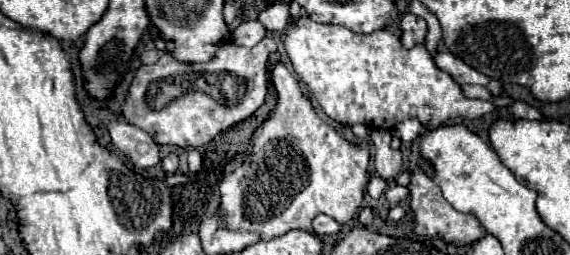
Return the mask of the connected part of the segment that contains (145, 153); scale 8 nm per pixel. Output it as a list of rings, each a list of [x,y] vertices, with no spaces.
[[[125,119],[109,121],[107,125],[113,145],[123,151],[135,167],[153,167],[161,161],[159,157],[159,145],[153,141],[151,135],[141,131],[139,127],[133,127]]]

